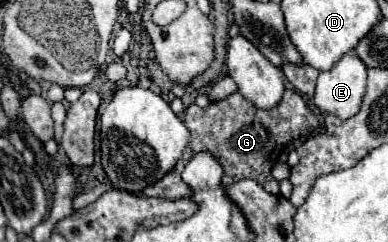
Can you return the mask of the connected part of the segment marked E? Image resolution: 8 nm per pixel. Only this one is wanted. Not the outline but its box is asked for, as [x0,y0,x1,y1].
[314,53,366,119]

